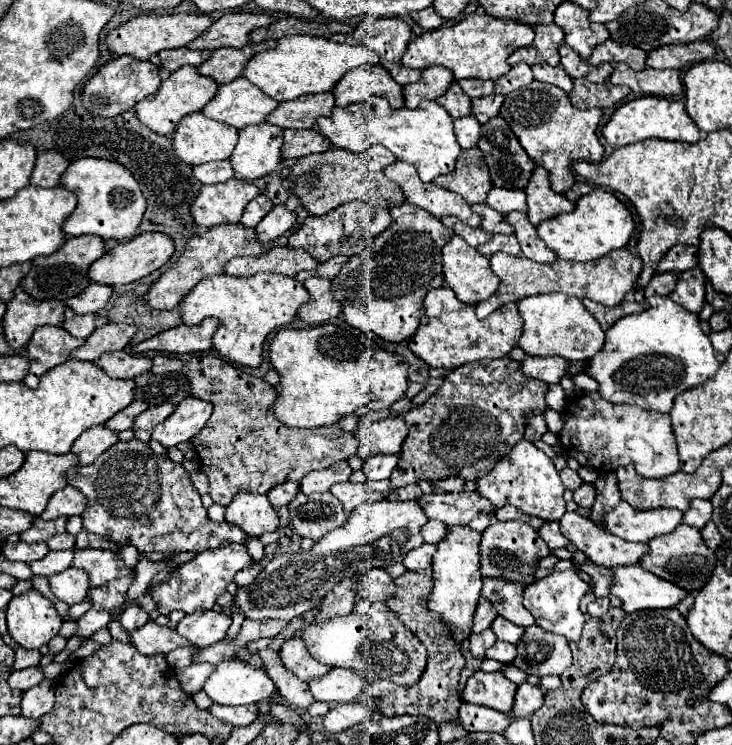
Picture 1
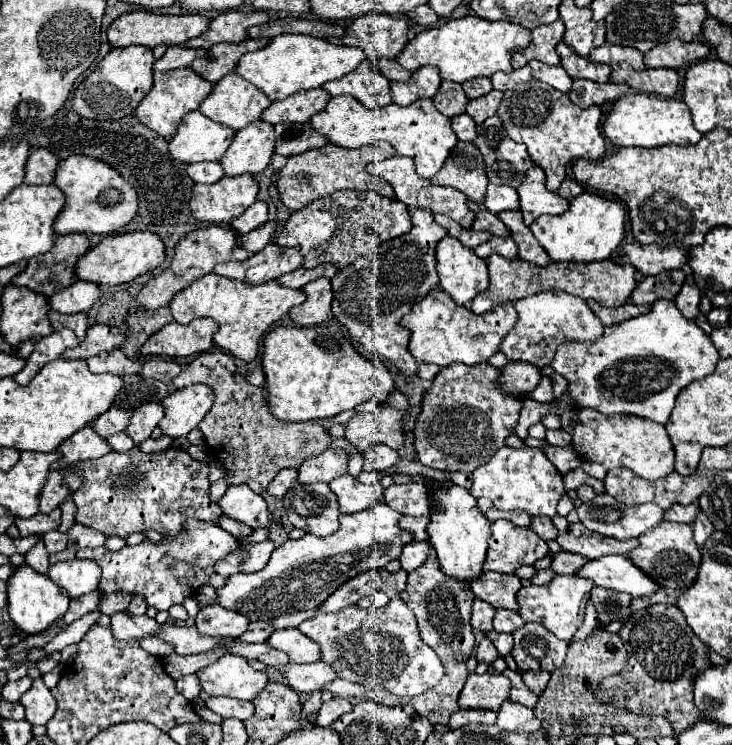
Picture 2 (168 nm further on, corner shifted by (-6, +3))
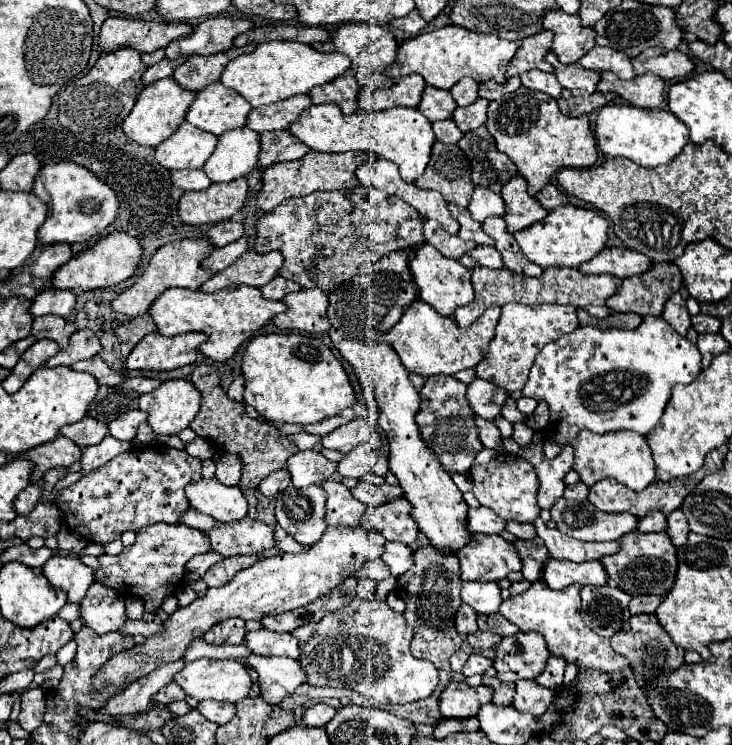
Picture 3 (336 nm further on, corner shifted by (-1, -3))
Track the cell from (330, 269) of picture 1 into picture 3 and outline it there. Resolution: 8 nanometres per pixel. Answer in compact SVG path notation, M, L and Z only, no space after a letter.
M277 276L275 280L271 280L267 286L261 288L261 294L265 298L273 298L273 300L283 300L285 294L293 292L293 282L283 278L283 276Z

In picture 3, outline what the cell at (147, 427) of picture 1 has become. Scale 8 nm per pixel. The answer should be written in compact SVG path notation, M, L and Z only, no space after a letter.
M129 410L129 412L121 414L117 420L109 422L109 434L111 434L113 438L117 438L117 440L127 440L127 442L131 442L131 440L135 440L135 436L137 436L139 424L145 422L145 420L147 420L145 412L141 412L141 410Z

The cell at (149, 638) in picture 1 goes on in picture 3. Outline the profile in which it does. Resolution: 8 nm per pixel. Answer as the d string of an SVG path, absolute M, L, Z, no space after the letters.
M93 584L81 600L81 620L97 634L109 634L123 628L127 620L123 596L103 584Z

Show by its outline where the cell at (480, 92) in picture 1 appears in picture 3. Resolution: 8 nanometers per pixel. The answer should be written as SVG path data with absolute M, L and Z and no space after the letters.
M463 78L461 82L457 82L451 88L451 94L453 94L453 98L455 98L455 102L459 106L469 106L479 96L479 84L475 80L471 80L471 78Z

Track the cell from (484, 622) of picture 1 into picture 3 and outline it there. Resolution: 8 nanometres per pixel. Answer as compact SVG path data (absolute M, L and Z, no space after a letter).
M461 604L461 608L457 610L457 618L455 618L455 628L459 634L467 636L477 632L477 612L473 612L473 608L469 608L467 604Z

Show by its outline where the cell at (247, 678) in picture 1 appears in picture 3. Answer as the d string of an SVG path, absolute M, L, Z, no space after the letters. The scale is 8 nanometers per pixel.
M207 658L187 662L183 672L175 676L175 682L185 690L187 696L193 696L195 700L221 700L221 702L237 702L245 698L251 690L251 678L245 666L241 666L235 660L217 660L211 662Z

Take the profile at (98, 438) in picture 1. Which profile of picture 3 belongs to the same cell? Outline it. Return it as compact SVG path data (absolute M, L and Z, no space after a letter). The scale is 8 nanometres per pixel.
M59 436L51 444L41 444L41 448L33 448L31 452L19 454L21 458L27 458L35 464L35 470L31 474L31 482L37 482L43 478L43 474L51 468L69 468L75 462L83 458L83 452L73 440L67 440L65 436Z

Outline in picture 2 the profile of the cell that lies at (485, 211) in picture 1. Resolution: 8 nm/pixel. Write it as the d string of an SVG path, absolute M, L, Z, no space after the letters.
M468 202L468 208L470 208L470 210L474 212L474 216L476 216L476 220L474 220L474 224L472 224L472 230L486 230L486 232L490 232L492 236L504 236L504 232L508 232L506 226L502 226L500 218L494 216L494 214L490 214L482 204Z

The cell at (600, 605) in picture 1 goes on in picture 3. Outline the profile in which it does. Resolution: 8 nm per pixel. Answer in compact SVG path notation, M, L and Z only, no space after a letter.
M583 586L581 588L581 618L587 628L599 636L611 638L625 620L629 620L631 596L615 586Z

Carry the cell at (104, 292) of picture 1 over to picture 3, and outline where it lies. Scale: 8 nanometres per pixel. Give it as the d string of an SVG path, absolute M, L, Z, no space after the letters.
M49 288L49 290L41 292L37 298L33 298L31 314L33 316L55 314L55 316L67 318L71 314L71 310L75 308L75 302L77 302L77 296L71 290Z

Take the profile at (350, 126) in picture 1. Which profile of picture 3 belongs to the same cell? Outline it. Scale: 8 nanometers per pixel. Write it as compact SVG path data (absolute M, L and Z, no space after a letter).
M333 102L307 108L303 116L289 128L289 132L297 136L303 144L307 144L311 150L319 152L365 150L377 154L379 158L391 160L399 166L399 174L405 182L415 182L425 172L433 144L437 142L437 136L431 130L433 130L431 122L417 108L401 106L381 112L359 110L351 116L345 116Z

